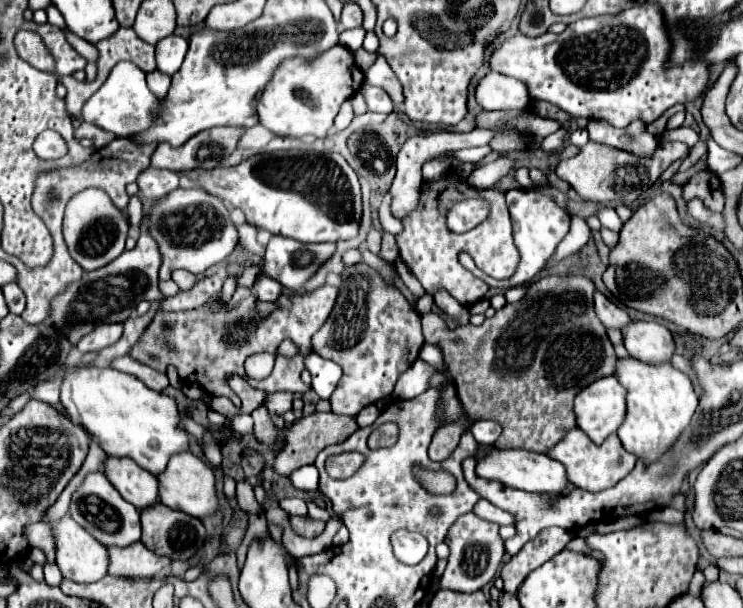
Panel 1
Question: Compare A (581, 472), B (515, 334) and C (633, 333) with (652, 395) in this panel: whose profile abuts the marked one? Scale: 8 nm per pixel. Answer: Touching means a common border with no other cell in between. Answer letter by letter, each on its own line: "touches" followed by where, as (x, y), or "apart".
A: touches (624, 446)
B: touches (614, 366)
C: touches (648, 362)

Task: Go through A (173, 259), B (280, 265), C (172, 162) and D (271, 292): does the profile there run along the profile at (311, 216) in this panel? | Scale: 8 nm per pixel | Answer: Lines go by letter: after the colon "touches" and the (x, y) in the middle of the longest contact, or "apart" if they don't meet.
A: touches (209, 193)
B: touches (303, 242)
C: touches (202, 168)
D: apart

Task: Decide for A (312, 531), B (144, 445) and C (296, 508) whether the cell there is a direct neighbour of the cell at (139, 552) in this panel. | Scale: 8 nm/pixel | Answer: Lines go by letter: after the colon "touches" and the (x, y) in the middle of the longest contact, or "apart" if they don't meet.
A: apart
B: apart
C: apart

